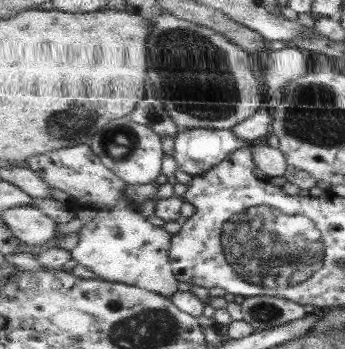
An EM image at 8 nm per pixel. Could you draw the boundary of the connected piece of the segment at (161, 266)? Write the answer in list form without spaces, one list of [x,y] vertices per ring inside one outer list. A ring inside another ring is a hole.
[[[89,143],[38,155],[26,163],[52,188],[60,189],[71,196],[69,202],[75,212],[74,217],[84,223],[84,227],[78,232],[77,245],[70,250],[74,261],[86,266],[105,281],[134,285],[170,298],[178,292],[180,281],[173,271],[171,256],[171,243],[174,242],[175,236],[160,227],[156,220],[150,220],[140,214],[138,204],[126,198],[124,190],[127,182],[101,161],[101,156],[93,151]]]

